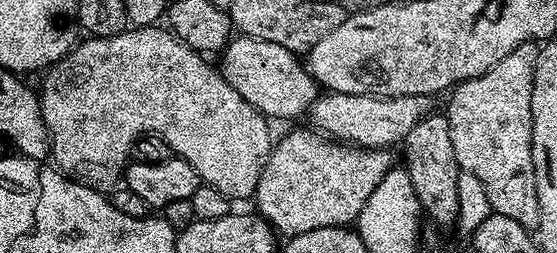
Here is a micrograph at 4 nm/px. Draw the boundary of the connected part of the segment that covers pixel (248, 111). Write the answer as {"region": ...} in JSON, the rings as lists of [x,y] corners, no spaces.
{"region":[[[136,26],[131,30],[119,32],[117,36],[84,38],[84,41],[81,44],[79,41],[63,60],[47,69],[45,76],[48,77],[44,80],[44,89],[39,89],[38,99],[40,113],[46,122],[46,130],[48,131],[51,163],[71,180],[76,180],[88,188],[108,190],[113,187],[112,180],[119,181],[121,179],[130,160],[130,149],[138,137],[151,134],[161,136],[171,146],[173,153],[179,159],[190,162],[190,166],[194,166],[194,170],[200,175],[203,183],[214,186],[214,190],[222,190],[222,194],[226,194],[229,200],[239,202],[239,200],[246,199],[247,196],[248,199],[255,197],[258,178],[262,178],[262,170],[270,158],[274,143],[274,135],[272,136],[271,130],[268,129],[269,117],[262,115],[254,106],[250,106],[250,102],[246,102],[246,98],[242,98],[242,94],[238,94],[238,90],[234,90],[234,86],[230,86],[230,82],[226,82],[223,72],[217,70],[213,65],[212,69],[204,61],[207,59],[201,53],[195,52],[190,46],[186,46],[178,37],[172,35],[171,31],[161,28],[160,26]]]}

